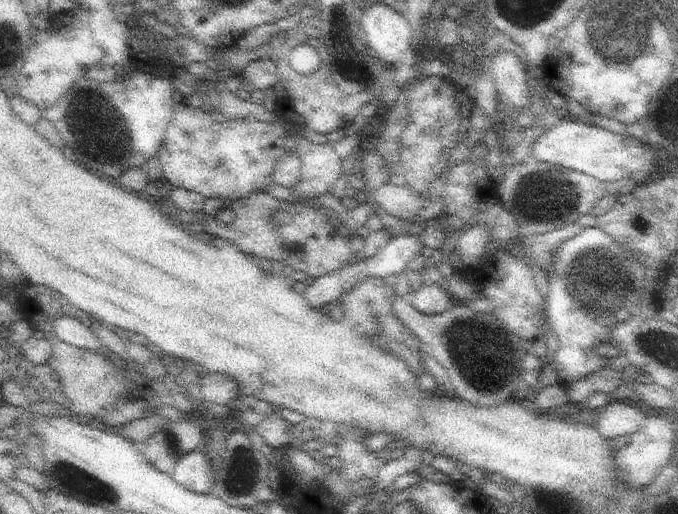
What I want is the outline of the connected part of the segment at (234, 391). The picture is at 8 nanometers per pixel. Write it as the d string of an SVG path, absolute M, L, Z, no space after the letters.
M214 372L204 375L202 380L202 404L216 402L222 406L228 406L230 402L237 402L242 397L240 394L240 384L236 378L226 374L226 372Z

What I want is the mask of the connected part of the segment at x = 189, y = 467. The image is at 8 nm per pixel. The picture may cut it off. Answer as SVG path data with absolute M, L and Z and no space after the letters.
M198 449L180 457L173 477L180 486L196 493L212 495L216 486L209 456Z

